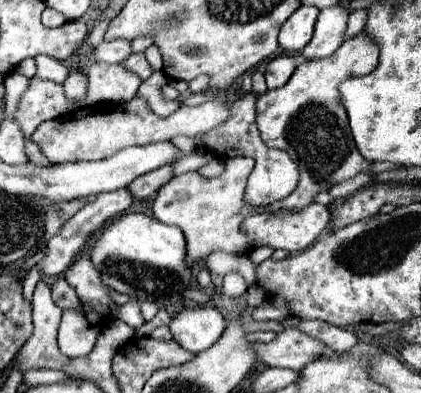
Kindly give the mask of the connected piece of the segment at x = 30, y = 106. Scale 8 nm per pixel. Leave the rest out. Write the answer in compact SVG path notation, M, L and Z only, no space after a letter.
M32 78L28 90L24 92L20 106L16 110L16 122L26 134L26 156L40 166L50 166L38 148L30 148L30 134L44 120L58 118L70 110L70 102L64 96L64 86L48 80Z

